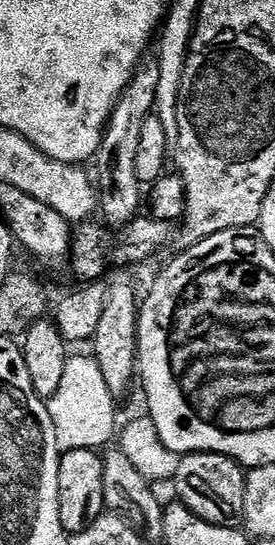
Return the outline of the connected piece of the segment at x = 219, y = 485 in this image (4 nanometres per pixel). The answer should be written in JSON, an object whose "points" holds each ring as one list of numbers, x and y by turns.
{"points":[[201,452,183,455,174,480,179,503,206,523,230,528,243,523,247,477,243,467,233,458]]}

